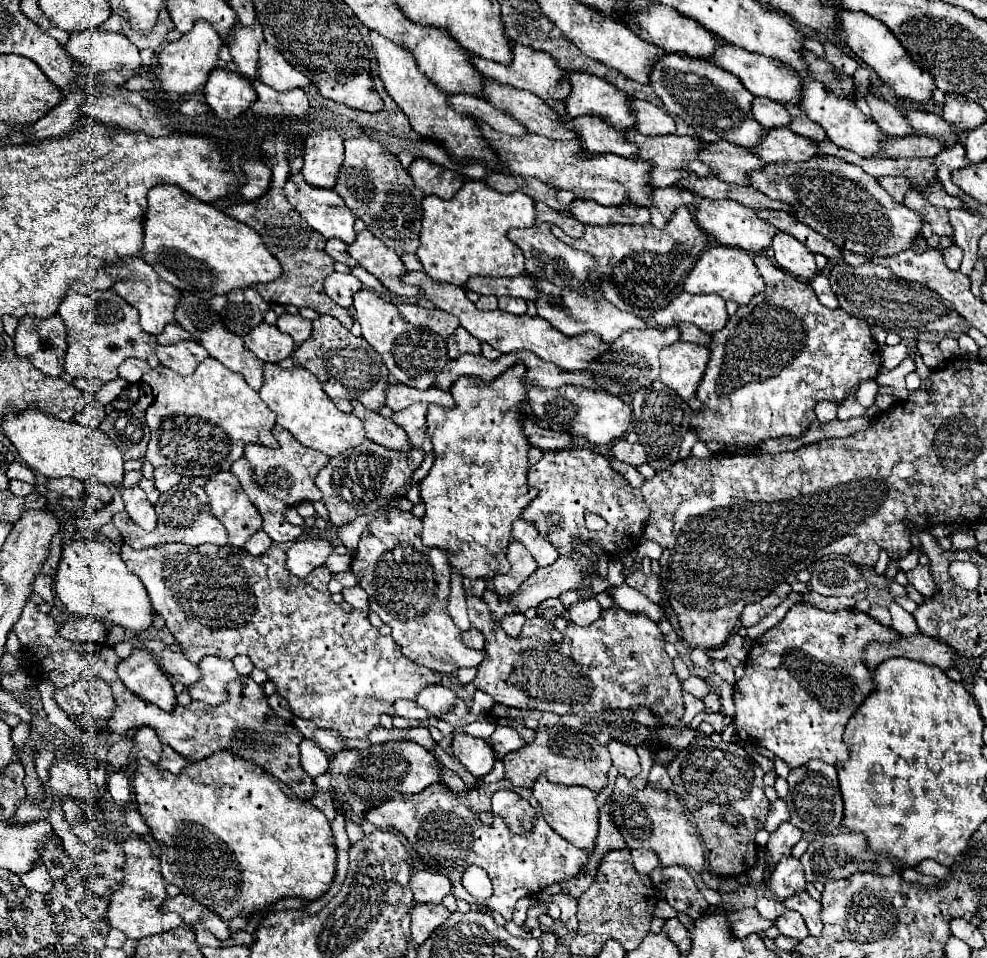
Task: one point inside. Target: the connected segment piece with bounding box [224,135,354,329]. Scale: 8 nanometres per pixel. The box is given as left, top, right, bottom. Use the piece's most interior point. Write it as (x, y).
(300, 250)

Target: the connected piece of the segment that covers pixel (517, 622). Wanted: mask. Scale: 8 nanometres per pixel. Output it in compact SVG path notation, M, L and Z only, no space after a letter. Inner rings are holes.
M516 613L516 615L506 615L502 619L502 629L510 635L510 637L518 637L520 635L520 629L524 625L526 617L522 613Z

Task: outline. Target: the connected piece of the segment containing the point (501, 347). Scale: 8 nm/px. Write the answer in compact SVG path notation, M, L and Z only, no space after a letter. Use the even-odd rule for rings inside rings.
M414 271L414 273L406 273L402 277L404 283L410 285L418 285L422 295L436 303L438 309L448 311L452 315L456 315L462 323L462 327L474 335L478 341L492 345L496 351L500 353L510 353L510 351L532 351L536 353L540 359L550 361L566 371L586 371L590 361L596 361L596 357L602 357L602 353L606 353L610 349L610 343L604 343L596 333L582 333L576 337L566 337L562 335L558 329L554 329L550 323L546 323L546 319L542 317L528 317L528 315L510 315L506 311L478 311L474 307L474 303L466 297L466 291L462 287L456 285L434 285L434 281L430 281L430 277L426 277L426 273L422 271Z

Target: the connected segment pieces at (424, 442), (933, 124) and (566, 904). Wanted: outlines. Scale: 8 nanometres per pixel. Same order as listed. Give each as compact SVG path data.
M418 403L418 405L410 405L402 411L396 411L392 415L392 421L406 431L410 445L414 449L422 449L424 455L428 455L432 451L432 443L426 433L426 409L428 409L428 405Z
M908 111L906 113L906 119L910 121L912 129L918 135L924 135L924 137L942 137L942 141L946 141L946 147L958 143L958 137L954 137L952 127L942 117L938 117L934 113Z
M558 893L558 895L554 895L554 901L556 901L558 907L562 909L560 921L564 923L564 927L566 927L568 931L576 931L576 929L578 929L578 919L576 919L576 899L570 897L568 893Z

